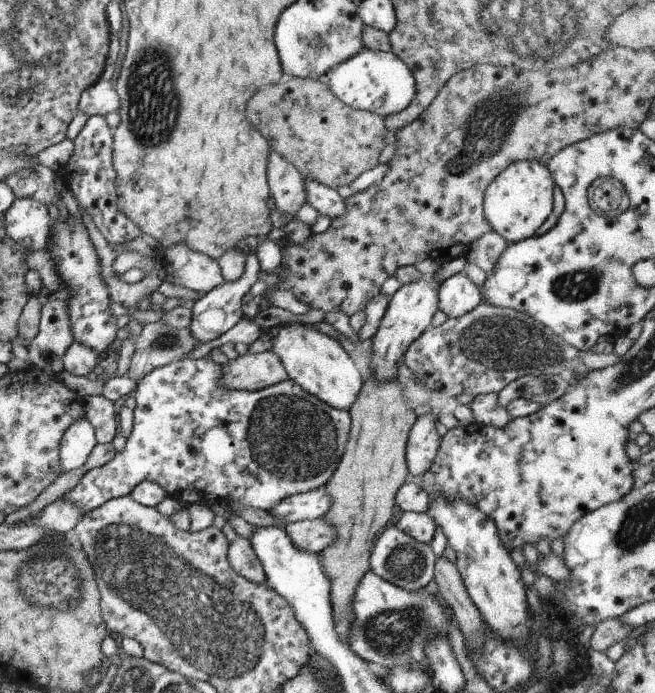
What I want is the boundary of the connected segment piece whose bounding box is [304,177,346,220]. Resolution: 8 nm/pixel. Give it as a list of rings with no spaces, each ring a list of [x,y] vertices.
[[[305,178],[307,202],[322,216],[335,219],[346,212],[345,200],[336,189],[320,184],[314,179]]]

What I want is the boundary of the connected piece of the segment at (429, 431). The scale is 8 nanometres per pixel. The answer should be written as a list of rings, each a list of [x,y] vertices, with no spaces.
[[[432,413],[419,415],[410,429],[406,445],[406,462],[410,478],[418,480],[436,458],[441,436],[436,431],[436,416]]]

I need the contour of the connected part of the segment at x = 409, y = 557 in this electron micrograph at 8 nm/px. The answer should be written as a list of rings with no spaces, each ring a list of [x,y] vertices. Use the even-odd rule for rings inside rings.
[[[394,522],[376,537],[370,555],[371,571],[374,574],[408,592],[423,589],[430,580],[435,578],[437,556],[429,544],[424,544],[402,532]]]

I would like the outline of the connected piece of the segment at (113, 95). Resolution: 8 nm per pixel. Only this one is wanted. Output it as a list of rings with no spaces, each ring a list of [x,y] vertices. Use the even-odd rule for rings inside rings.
[[[100,78],[98,82],[89,86],[79,100],[79,112],[91,117],[92,115],[106,116],[110,112],[119,110],[120,97],[115,86],[109,80]]]

